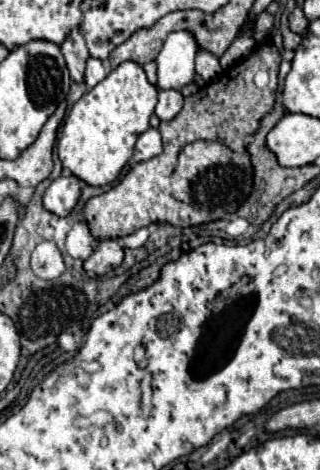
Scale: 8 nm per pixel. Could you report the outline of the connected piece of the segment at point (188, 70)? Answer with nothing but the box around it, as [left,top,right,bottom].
[157,31,195,91]

